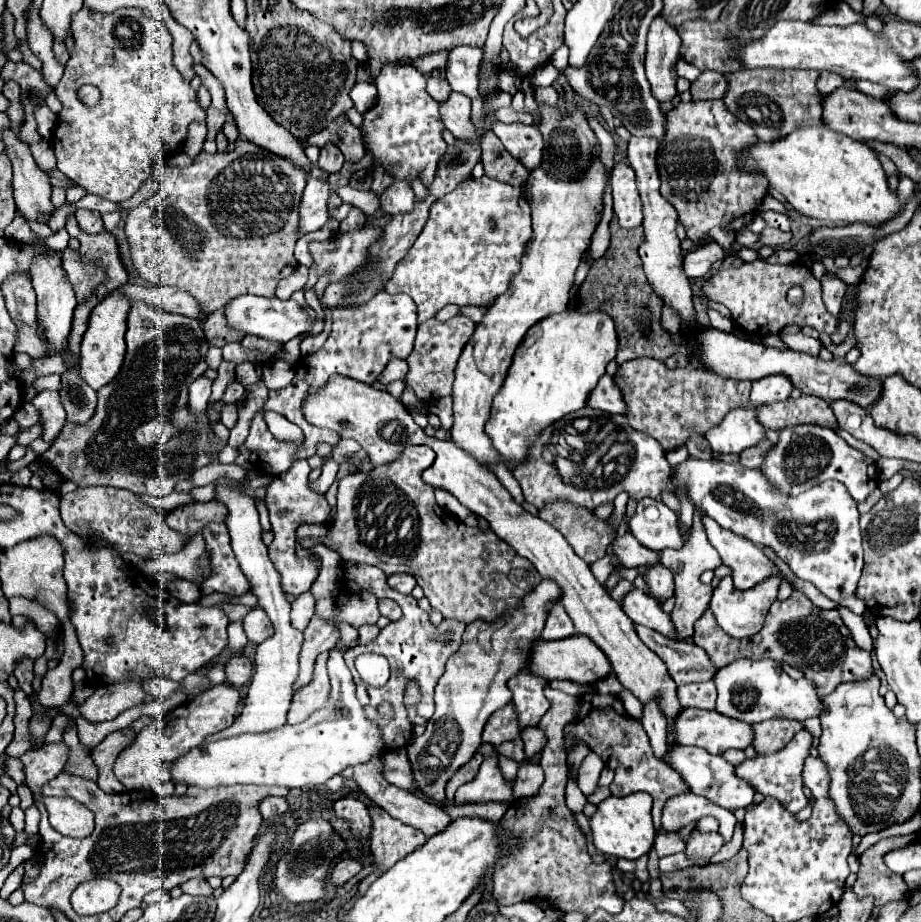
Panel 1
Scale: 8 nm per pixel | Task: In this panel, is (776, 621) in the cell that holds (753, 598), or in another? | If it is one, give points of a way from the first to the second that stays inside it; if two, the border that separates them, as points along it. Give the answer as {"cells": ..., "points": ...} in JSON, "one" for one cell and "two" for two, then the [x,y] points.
{"cells":"two","points":[[709,608],[713,611],[719,626],[729,636],[738,639],[748,638],[755,636],[755,634],[761,631],[769,608],[777,599]]}

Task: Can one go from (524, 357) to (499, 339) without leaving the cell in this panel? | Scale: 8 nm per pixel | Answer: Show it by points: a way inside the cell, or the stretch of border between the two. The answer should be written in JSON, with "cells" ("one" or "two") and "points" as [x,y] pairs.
{"cells":"two","points":[[494,403],[495,396],[505,383],[513,356],[522,339],[527,335],[529,328],[532,328],[543,318],[556,313]]}

